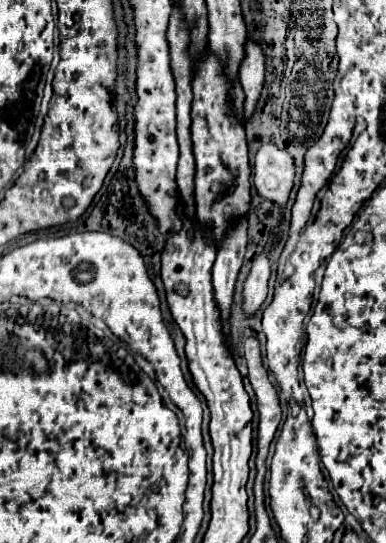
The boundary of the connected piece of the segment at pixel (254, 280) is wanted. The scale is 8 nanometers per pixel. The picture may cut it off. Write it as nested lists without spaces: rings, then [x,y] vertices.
[[[259,255],[253,261],[253,267],[243,285],[243,311],[253,315],[267,299],[267,281],[269,281],[269,261],[265,255]]]

